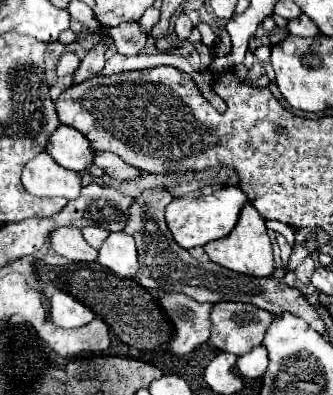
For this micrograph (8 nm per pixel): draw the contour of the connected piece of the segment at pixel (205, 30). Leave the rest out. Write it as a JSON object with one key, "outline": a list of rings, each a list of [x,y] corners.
{"outline":[[[200,23],[196,26],[196,28],[199,30],[202,36],[202,42],[213,50],[217,39],[216,33],[206,23]]]}

